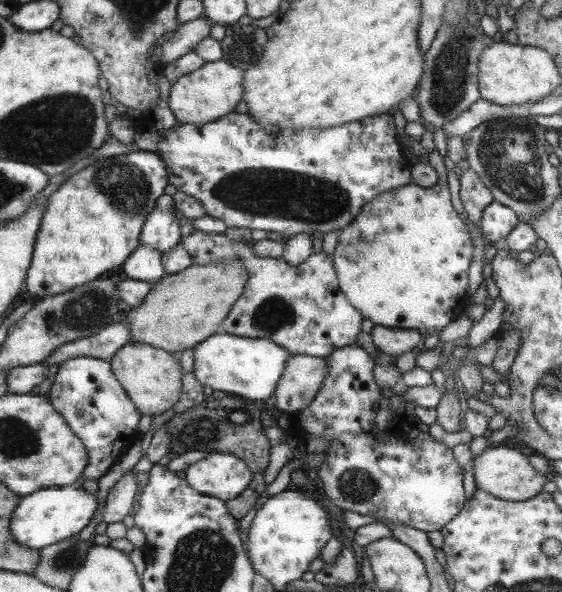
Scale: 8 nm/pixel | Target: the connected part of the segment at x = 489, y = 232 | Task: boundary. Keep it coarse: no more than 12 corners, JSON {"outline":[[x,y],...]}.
{"outline":[[493,200],[482,210],[481,236],[505,239],[519,221],[511,207]]}

